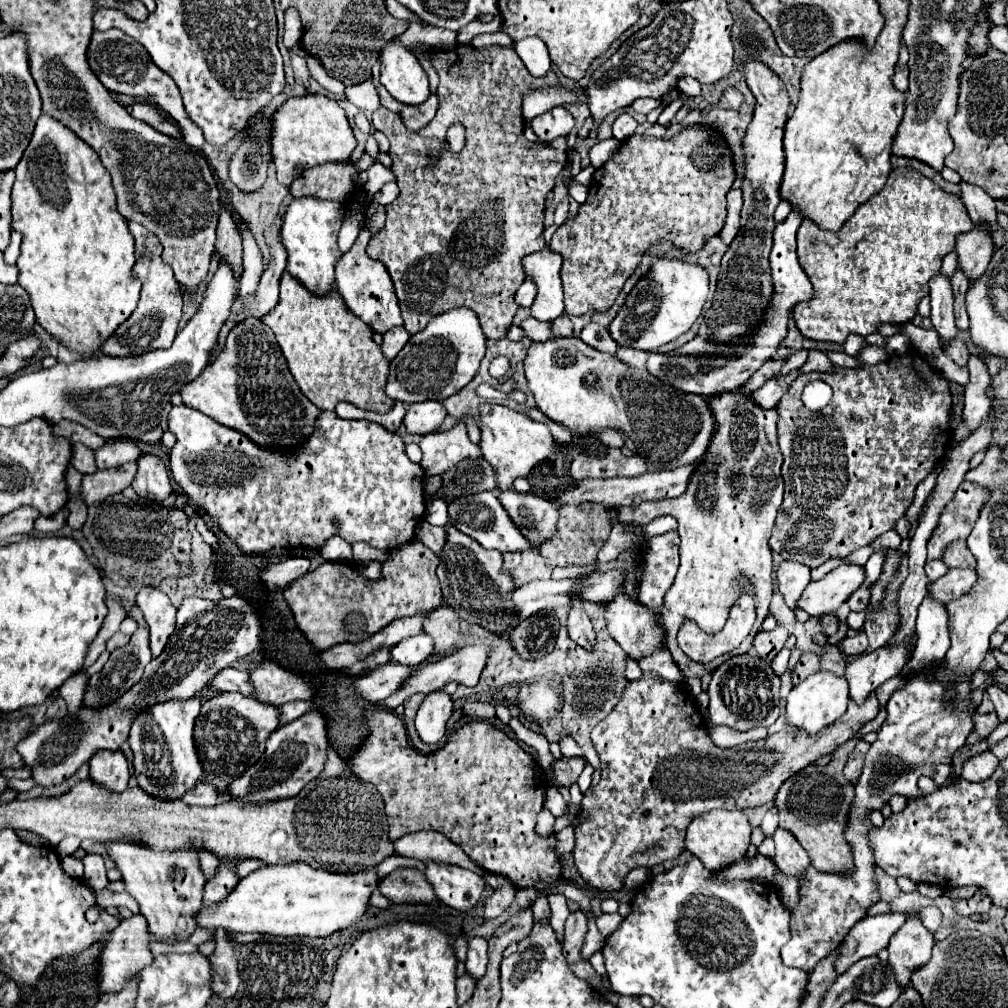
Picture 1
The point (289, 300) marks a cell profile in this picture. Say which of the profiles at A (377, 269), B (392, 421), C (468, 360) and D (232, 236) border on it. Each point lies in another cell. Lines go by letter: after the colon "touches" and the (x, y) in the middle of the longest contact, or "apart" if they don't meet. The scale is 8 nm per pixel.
A: touches (352, 311)
B: touches (386, 411)
C: touches (385, 384)
D: apart

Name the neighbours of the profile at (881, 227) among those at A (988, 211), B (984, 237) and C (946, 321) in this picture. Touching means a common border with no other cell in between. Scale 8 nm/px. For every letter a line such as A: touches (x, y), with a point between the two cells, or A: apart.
A: touches (966, 209)
B: touches (959, 234)
C: touches (928, 283)

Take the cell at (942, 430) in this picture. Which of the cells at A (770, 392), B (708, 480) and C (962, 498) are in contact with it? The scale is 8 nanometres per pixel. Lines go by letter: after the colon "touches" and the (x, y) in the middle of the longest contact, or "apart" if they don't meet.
A: touches (788, 389)
B: touches (781, 477)
C: apart

